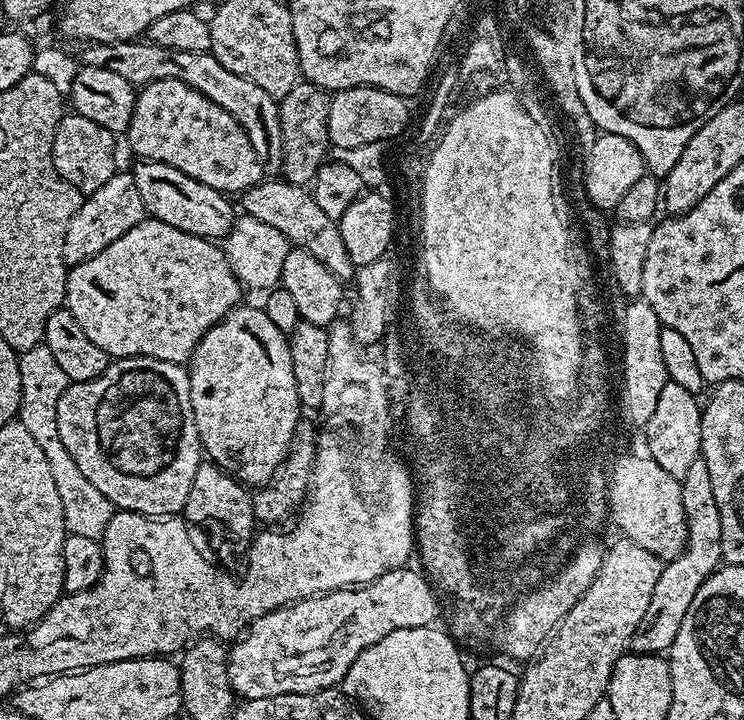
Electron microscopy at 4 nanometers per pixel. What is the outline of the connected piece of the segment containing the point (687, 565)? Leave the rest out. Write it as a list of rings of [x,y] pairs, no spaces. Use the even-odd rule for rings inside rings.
[[[693,459],[680,489],[684,514],[688,519],[688,546],[679,559],[665,563],[660,569],[658,586],[654,586],[643,626],[636,631],[630,645],[631,651],[636,654],[660,654],[671,649],[673,638],[682,626],[682,618],[686,618],[686,610],[690,610],[690,602],[694,602],[694,594],[698,594],[704,581],[722,560],[718,508],[710,490],[710,476],[703,460]]]

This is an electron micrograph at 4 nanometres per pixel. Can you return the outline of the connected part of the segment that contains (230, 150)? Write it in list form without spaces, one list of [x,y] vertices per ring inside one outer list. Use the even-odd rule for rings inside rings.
[[[183,79],[156,80],[144,89],[139,89],[133,114],[128,117],[126,137],[132,152],[144,162],[169,164],[182,174],[194,178],[196,183],[215,188],[221,194],[237,192],[243,194],[265,179],[265,161],[255,146],[250,142],[247,132],[225,108],[219,108],[212,100],[207,100],[203,93],[191,88]]]

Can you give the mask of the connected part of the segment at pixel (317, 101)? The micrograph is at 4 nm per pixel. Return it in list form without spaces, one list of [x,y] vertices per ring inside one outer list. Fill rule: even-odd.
[[[308,81],[298,82],[292,88],[290,95],[283,97],[280,113],[280,135],[282,137],[282,149],[284,148],[284,174],[287,183],[299,186],[311,185],[311,180],[317,179],[316,171],[320,168],[320,163],[324,160],[324,155],[330,149],[330,141],[328,139],[329,120],[331,118],[331,110],[333,103],[329,95],[317,86]]]

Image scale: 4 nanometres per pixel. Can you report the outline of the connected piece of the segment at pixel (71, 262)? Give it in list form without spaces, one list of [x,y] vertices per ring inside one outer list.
[[[115,174],[97,192],[89,195],[83,201],[80,210],[66,232],[66,246],[64,247],[64,262],[69,266],[83,266],[98,254],[102,254],[122,234],[126,234],[134,226],[141,224],[146,218],[146,209],[142,198],[138,194],[131,175]]]

